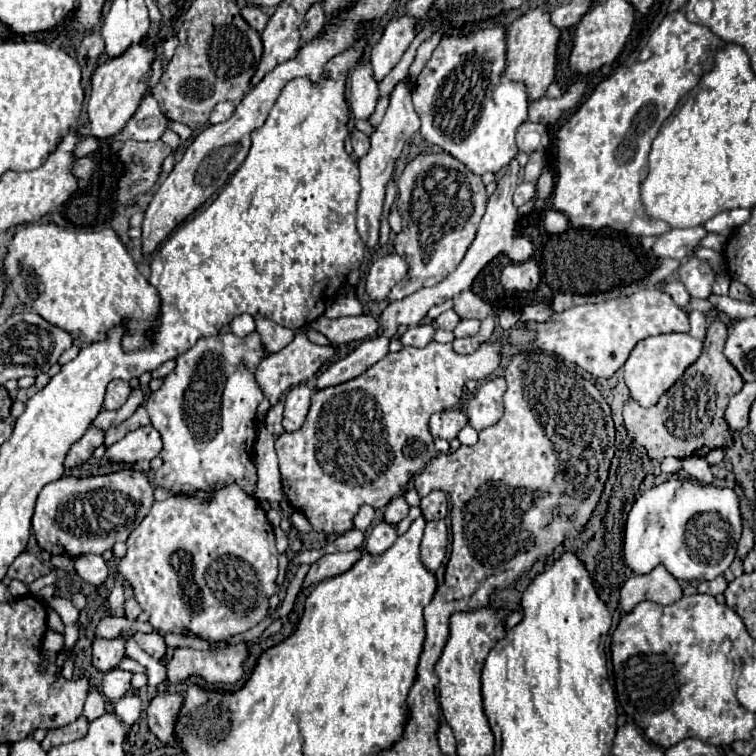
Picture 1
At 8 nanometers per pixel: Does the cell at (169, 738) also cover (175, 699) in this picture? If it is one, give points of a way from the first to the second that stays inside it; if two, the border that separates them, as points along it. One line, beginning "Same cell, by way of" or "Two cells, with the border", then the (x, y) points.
Same cell, by way of (168, 737)

